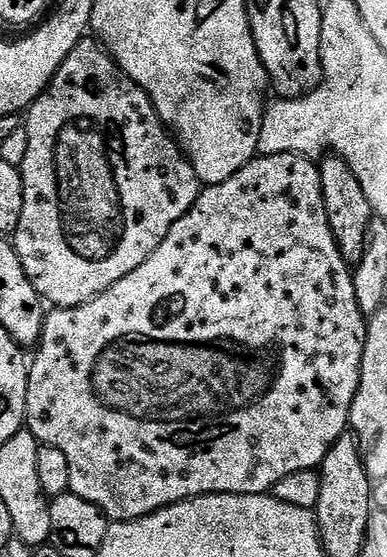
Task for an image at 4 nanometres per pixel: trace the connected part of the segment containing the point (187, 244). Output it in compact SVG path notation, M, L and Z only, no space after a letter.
M259 155L246 163L229 181L221 181L212 187L204 186L199 192L197 201L180 217L169 229L165 241L161 241L158 249L145 260L129 277L121 277L117 285L105 289L97 297L85 301L76 307L60 307L46 312L43 320L43 332L37 346L34 348L33 358L29 363L27 373L27 422L26 430L33 433L33 437L44 447L56 447L65 453L69 464L70 494L77 497L85 497L93 505L102 509L108 520L124 523L130 519L140 519L146 515L152 515L162 507L168 507L174 503L180 503L186 499L196 499L202 495L216 495L217 493L233 493L234 495L265 495L268 494L288 473L298 473L301 469L316 470L325 461L325 453L333 449L333 445L348 430L351 421L351 406L353 397L359 388L359 374L361 373L361 361L365 353L365 337L367 336L367 319L363 311L357 305L357 293L355 292L355 277L352 268L343 259L339 252L339 246L335 243L333 229L329 225L329 217L325 213L325 201L321 189L321 177L319 168L308 156L290 155Z

